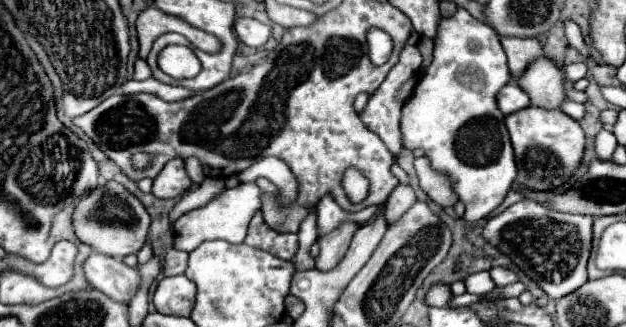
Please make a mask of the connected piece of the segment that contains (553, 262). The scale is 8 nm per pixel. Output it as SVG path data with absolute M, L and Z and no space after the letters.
M521 200L487 220L483 240L511 258L551 298L575 292L587 282L587 260L591 256L595 216L561 214L535 200Z

